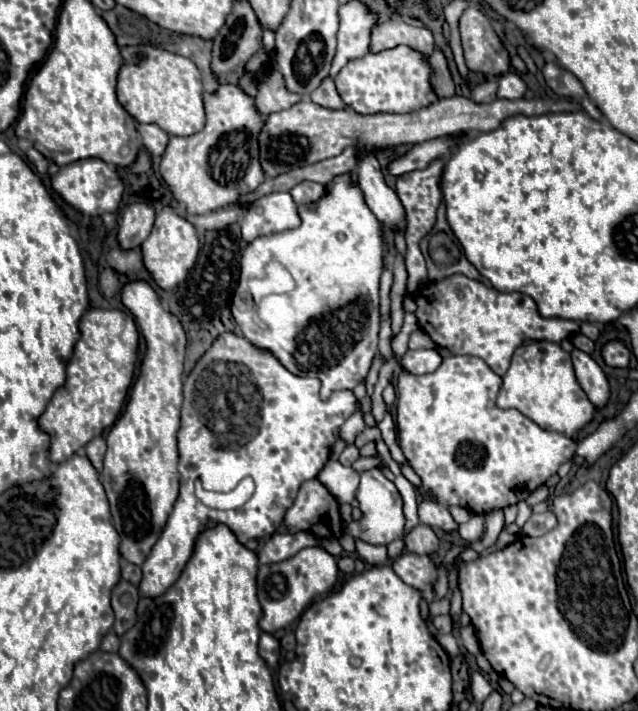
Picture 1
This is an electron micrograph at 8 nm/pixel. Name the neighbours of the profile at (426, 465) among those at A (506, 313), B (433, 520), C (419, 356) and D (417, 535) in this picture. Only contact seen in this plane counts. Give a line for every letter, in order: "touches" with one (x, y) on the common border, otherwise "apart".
A: touches (477, 357)
B: touches (436, 500)
C: touches (424, 373)
D: apart

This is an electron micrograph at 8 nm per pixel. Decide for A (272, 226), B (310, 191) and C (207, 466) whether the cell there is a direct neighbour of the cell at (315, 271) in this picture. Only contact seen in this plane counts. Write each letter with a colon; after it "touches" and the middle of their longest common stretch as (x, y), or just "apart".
A: touches (279, 231)
B: touches (314, 201)
C: touches (291, 371)

